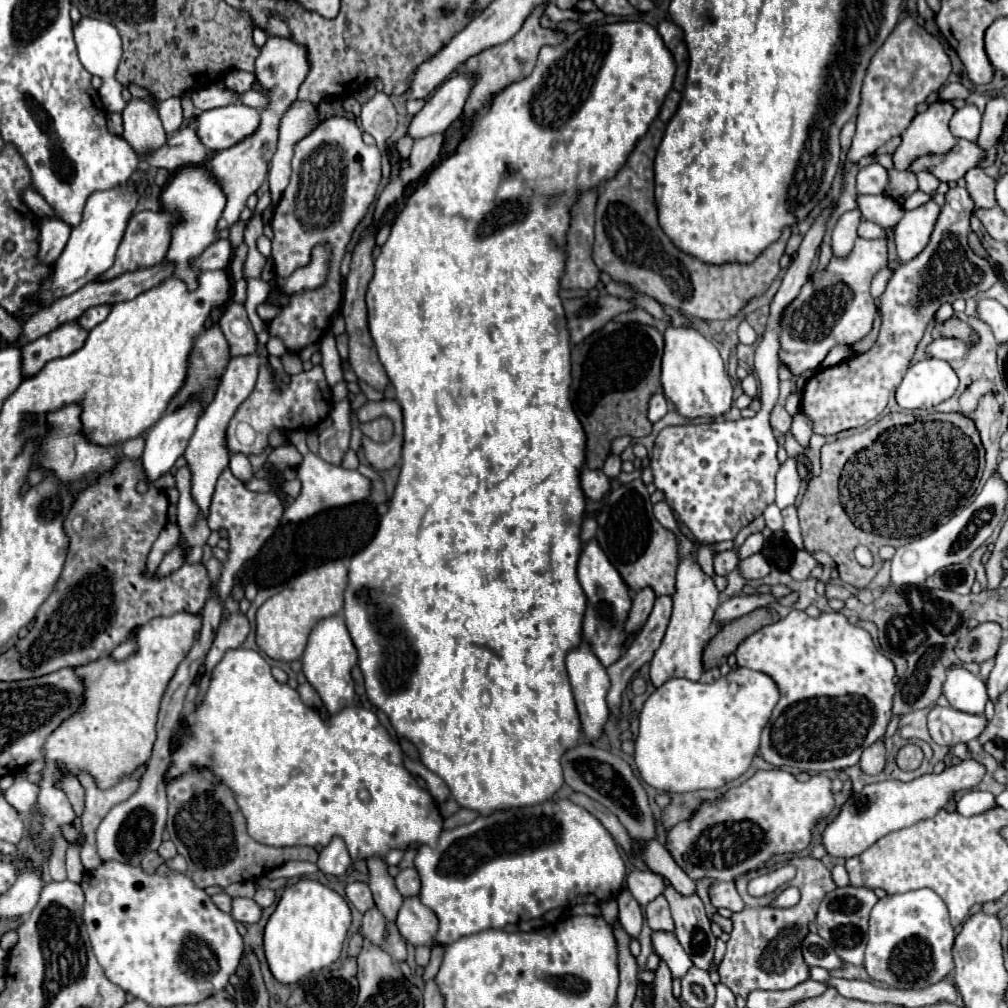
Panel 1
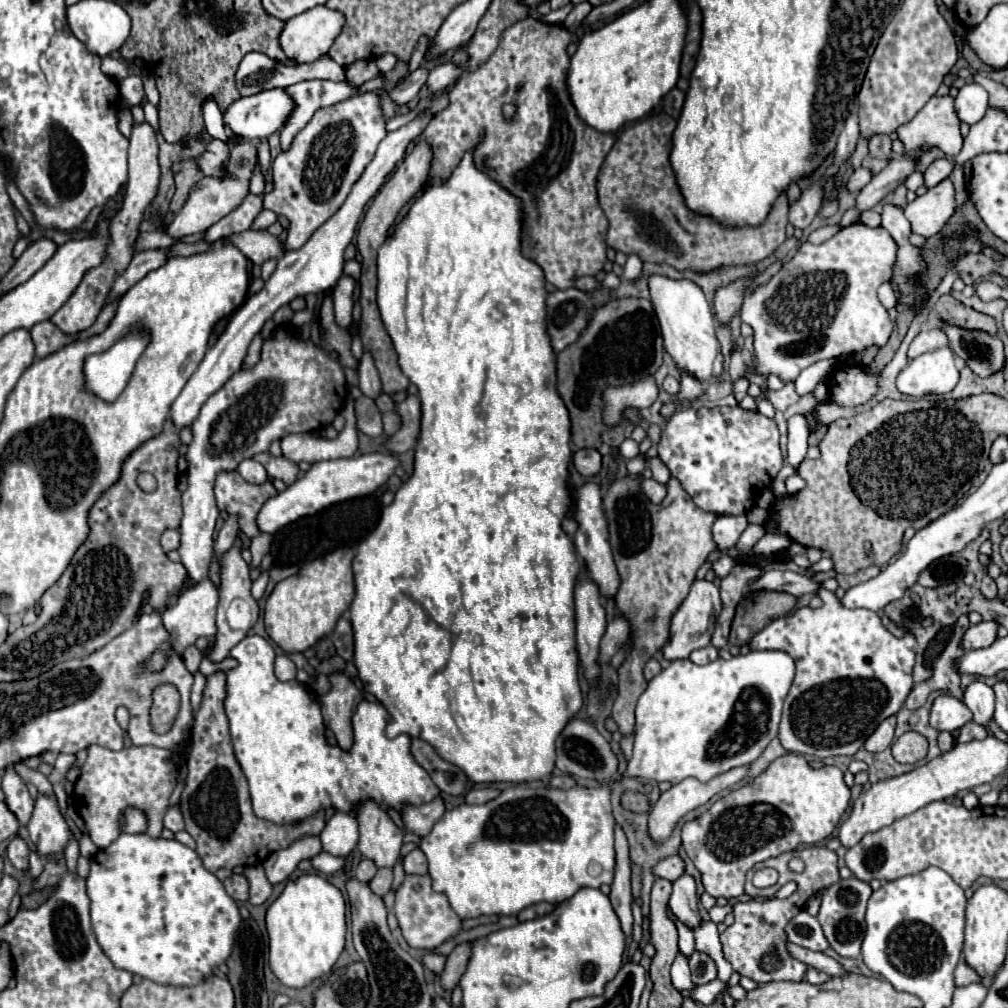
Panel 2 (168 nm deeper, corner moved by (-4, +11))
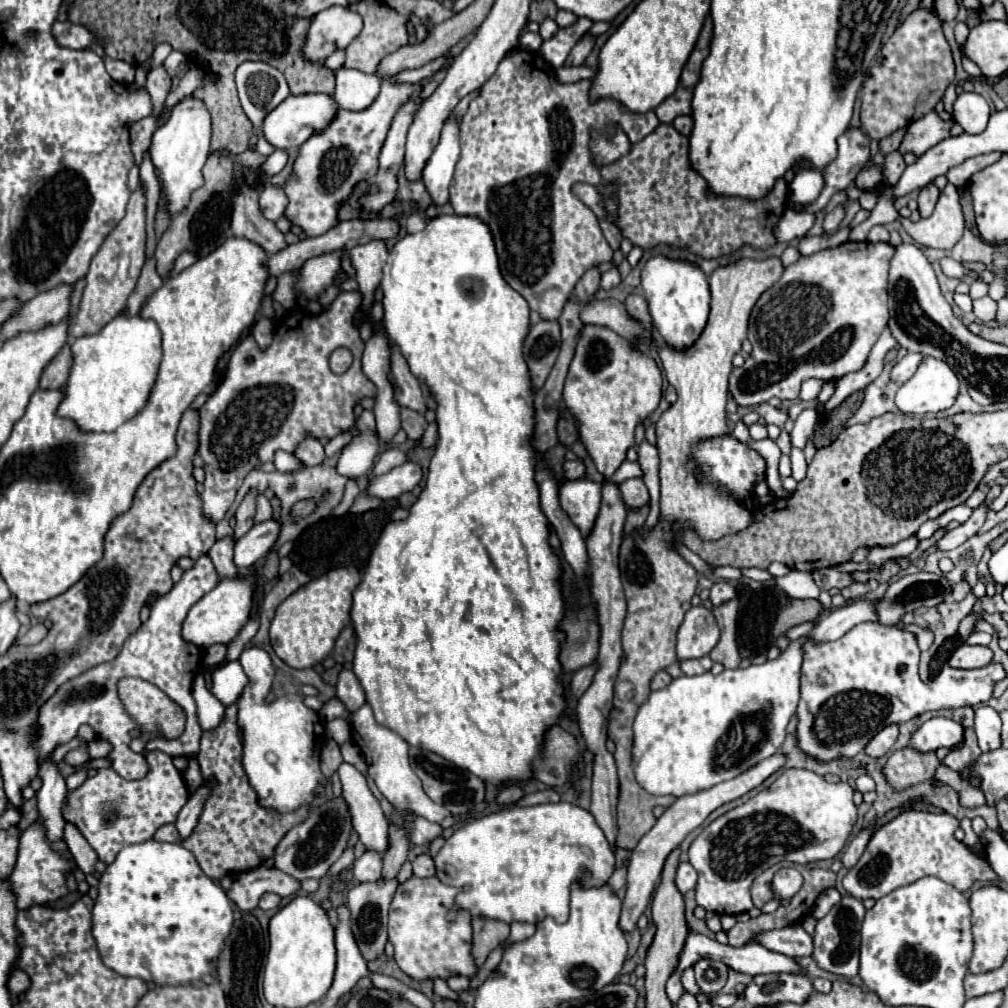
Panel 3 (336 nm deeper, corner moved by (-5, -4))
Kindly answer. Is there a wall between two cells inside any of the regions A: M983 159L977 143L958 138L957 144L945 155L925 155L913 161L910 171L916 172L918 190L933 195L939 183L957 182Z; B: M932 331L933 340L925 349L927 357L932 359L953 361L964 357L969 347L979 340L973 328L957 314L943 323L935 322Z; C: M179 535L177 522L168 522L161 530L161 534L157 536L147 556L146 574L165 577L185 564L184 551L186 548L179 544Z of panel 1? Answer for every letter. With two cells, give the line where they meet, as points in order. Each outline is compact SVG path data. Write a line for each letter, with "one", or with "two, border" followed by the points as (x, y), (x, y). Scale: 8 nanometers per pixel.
A: two, border (917, 173), (920, 170), (928, 170), (940, 182)
B: two, border (933, 338), (941, 336), (958, 338), (968, 347)
C: two, border (178, 542), (160, 561), (156, 568), (156, 573)

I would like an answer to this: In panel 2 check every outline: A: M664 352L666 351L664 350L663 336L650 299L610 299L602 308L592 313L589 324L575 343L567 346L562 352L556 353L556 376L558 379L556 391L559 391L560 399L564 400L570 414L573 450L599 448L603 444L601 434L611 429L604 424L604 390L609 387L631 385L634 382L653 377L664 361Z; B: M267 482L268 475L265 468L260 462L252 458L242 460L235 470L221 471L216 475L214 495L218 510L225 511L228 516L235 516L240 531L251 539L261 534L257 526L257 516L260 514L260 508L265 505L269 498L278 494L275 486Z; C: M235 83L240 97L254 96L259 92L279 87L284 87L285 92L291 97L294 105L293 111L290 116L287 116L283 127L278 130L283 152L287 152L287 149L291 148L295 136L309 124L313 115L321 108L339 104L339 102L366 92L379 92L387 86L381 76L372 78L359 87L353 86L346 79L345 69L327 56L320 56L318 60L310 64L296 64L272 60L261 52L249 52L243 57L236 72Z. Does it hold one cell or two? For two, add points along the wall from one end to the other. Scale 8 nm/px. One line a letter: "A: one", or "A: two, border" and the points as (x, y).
A: one
B: two, border (236, 468), (251, 483), (267, 483)
C: two, border (346, 79), (341, 81), (317, 78), (305, 79), (284, 87)

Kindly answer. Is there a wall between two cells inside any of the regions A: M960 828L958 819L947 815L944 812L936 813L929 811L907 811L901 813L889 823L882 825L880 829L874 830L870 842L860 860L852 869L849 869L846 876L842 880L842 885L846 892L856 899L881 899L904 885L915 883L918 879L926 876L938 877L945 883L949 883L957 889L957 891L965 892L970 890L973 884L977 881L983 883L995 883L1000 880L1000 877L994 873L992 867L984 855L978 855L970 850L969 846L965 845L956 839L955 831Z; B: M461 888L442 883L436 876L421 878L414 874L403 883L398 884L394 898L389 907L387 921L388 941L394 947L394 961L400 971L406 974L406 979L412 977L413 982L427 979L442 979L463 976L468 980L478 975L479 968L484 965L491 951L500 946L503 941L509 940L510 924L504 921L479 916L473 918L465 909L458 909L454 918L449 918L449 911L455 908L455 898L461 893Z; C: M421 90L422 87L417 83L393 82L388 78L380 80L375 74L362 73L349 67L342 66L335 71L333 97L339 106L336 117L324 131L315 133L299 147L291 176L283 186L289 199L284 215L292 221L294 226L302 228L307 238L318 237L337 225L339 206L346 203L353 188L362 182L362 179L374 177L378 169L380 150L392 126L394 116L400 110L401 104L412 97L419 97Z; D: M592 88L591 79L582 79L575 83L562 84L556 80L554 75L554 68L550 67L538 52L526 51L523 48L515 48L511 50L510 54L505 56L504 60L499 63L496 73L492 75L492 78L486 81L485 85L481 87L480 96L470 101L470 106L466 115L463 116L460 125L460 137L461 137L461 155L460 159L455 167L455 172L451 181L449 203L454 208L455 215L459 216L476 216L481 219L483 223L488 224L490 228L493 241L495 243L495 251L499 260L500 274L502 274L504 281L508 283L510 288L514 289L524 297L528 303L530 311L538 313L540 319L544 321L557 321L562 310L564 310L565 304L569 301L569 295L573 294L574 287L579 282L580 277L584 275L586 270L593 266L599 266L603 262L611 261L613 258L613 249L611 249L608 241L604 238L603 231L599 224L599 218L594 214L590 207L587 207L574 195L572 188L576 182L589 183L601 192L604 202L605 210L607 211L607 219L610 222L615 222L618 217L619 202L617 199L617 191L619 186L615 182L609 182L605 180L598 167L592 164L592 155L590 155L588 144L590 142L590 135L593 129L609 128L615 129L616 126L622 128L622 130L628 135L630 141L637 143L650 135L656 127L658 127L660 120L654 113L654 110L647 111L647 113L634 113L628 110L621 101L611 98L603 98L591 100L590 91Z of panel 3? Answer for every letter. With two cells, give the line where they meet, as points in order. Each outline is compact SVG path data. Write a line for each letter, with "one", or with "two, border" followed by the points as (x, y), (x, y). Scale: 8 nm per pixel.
A: one
B: two, border (473, 918), (471, 921), (471, 955), (479, 967)
C: two, border (382, 80), (379, 93), (367, 107), (361, 110), (339, 108)
D: one

